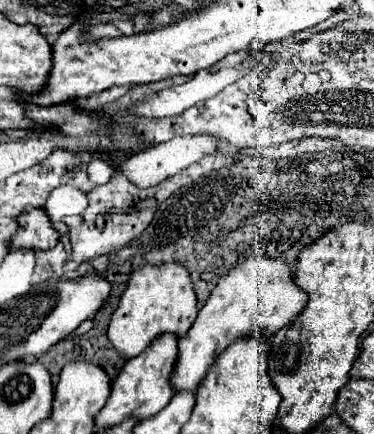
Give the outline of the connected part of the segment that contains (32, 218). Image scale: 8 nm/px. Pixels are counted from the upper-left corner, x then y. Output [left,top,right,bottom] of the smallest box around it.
[11,210,59,250]

